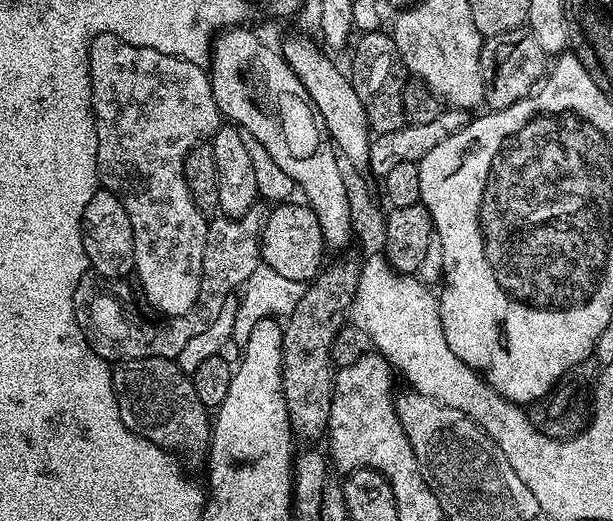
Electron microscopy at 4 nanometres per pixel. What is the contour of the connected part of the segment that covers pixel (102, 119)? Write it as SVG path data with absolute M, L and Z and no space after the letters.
M101 33L90 45L90 90L92 91L92 111L96 123L96 139L98 140L98 180L101 188L114 193L124 203L128 211L128 219L132 223L134 236L134 273L142 284L142 293L146 301L163 318L182 317L196 303L200 283L202 282L202 264L204 263L204 243L206 242L207 218L192 203L192 195L188 191L188 183L184 179L184 159L188 151L192 151L203 143L209 142L214 133L223 124L222 112L218 110L216 99L212 95L210 74L196 63L188 63L179 57L164 55L160 51L152 51L148 47L140 47L128 43L111 33Z

